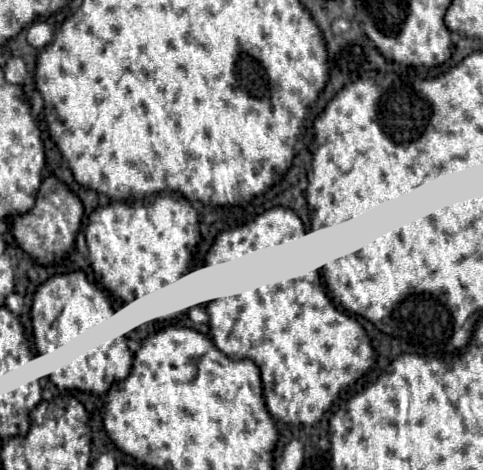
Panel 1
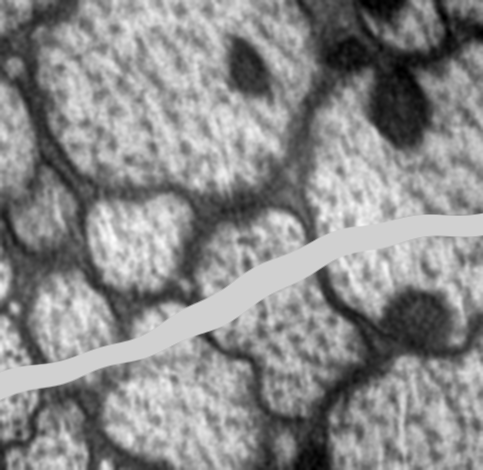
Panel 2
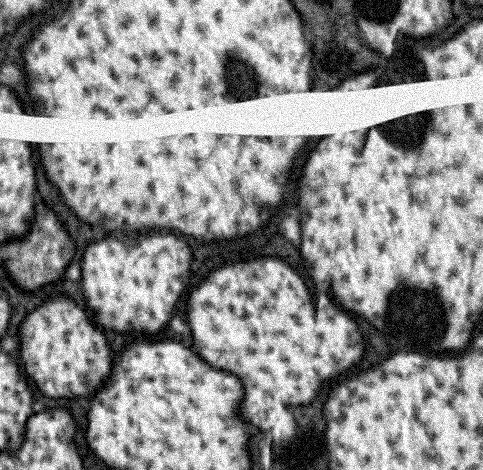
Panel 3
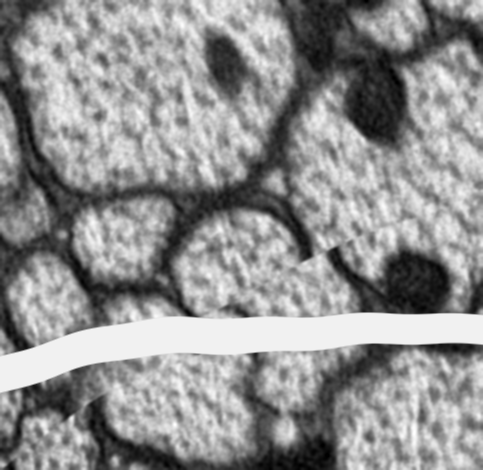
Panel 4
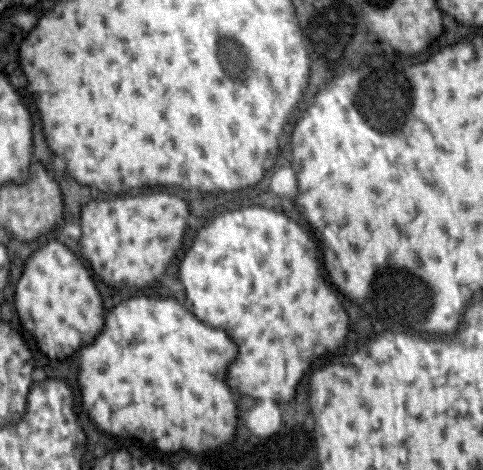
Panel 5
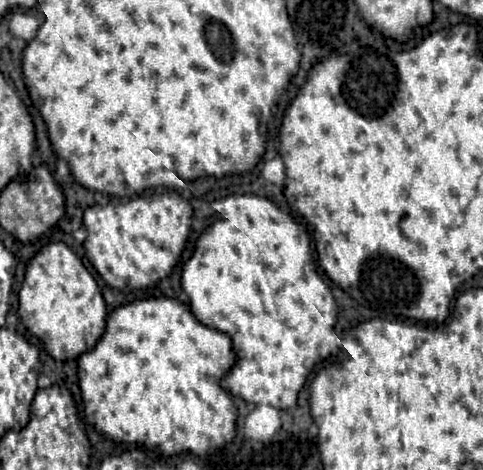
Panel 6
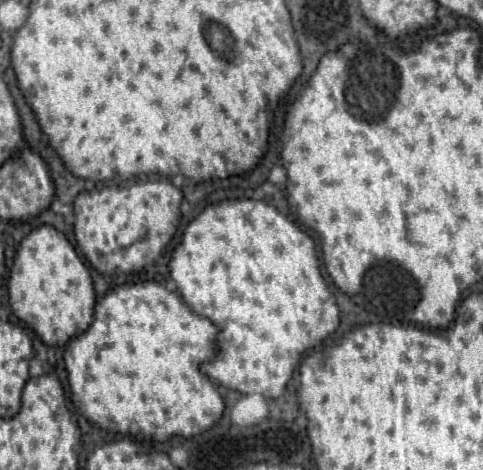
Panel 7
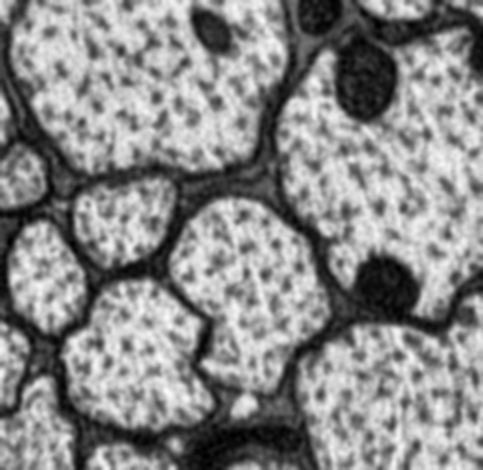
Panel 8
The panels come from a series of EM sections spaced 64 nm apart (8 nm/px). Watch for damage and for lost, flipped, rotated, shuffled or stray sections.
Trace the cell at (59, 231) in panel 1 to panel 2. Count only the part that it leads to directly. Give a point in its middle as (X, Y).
(46, 220)

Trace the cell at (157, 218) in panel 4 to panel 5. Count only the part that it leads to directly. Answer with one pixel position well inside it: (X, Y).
(129, 239)

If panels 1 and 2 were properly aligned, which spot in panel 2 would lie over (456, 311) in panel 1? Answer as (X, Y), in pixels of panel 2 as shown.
(458, 317)

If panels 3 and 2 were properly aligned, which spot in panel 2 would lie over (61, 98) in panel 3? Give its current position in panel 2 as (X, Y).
(62, 84)

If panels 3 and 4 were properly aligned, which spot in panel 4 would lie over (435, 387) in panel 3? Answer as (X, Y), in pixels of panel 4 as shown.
(444, 387)

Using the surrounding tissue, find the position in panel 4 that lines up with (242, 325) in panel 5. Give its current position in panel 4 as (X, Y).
(252, 301)

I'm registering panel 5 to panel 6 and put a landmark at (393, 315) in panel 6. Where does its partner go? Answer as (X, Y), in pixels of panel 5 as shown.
(400, 323)

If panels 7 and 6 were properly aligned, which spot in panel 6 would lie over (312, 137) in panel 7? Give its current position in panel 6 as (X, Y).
(305, 129)

